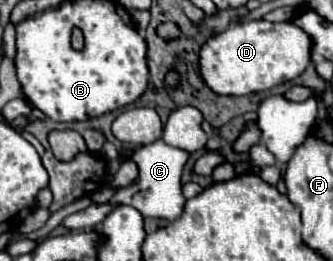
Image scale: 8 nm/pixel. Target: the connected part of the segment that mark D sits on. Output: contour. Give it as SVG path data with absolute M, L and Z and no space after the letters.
M245 21L215 35L203 45L201 71L205 83L219 95L251 95L299 77L311 63L311 37L295 23Z

